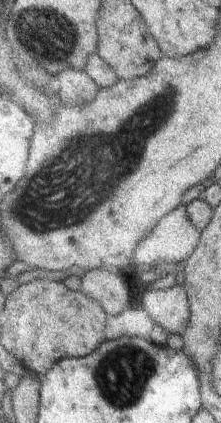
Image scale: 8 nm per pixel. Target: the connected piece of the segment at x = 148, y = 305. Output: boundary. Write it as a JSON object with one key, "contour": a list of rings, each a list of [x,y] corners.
{"contour":[[[184,283],[157,291],[147,289],[142,295],[140,305],[167,334],[176,333],[182,336],[190,324],[192,313]]]}

